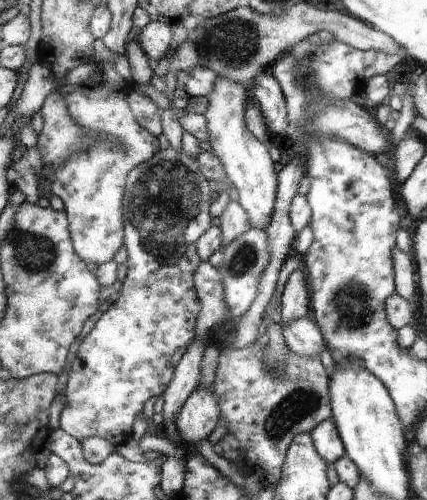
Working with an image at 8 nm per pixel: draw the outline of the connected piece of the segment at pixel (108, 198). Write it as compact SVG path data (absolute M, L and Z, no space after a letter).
M81 82L68 95L71 114L79 126L100 134L120 135L123 148L107 146L103 142L91 146L85 152L75 154L66 166L59 168L51 190L66 205L70 215L70 228L74 235L75 248L87 262L102 265L109 262L123 246L123 212L121 200L125 192L127 174L137 164L149 160L160 150L157 136L141 128L119 90L107 88L107 84Z

